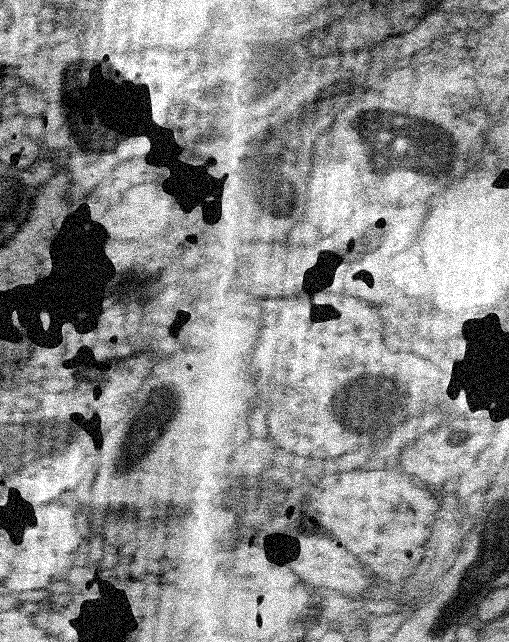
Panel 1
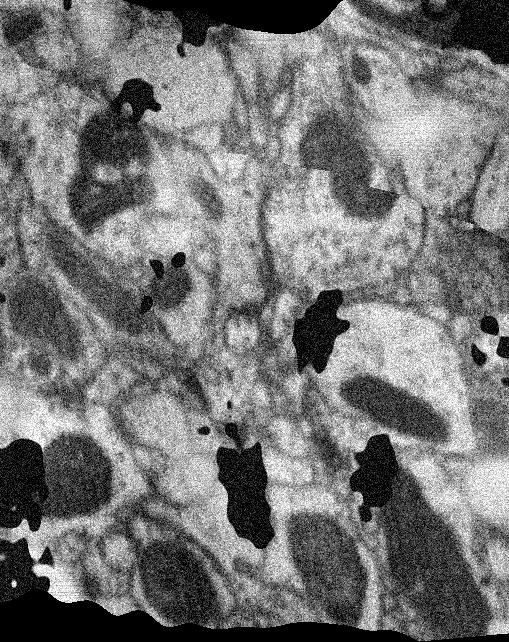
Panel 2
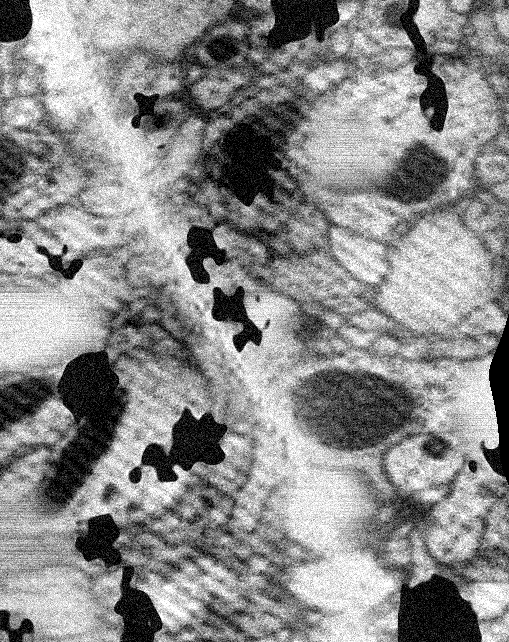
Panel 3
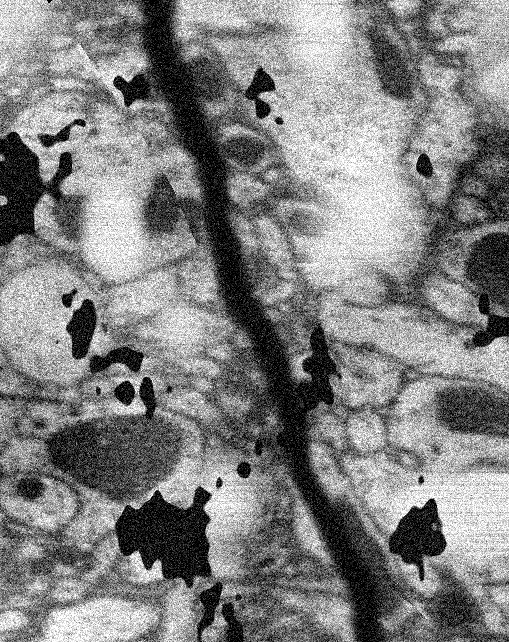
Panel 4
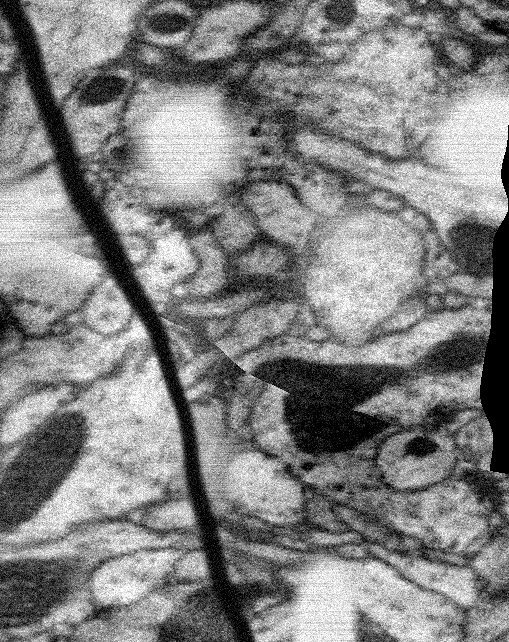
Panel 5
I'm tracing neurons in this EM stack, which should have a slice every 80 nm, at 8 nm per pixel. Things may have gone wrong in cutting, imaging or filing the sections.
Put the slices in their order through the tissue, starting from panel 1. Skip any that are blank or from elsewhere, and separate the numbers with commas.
1, 2, 3, 4, 5

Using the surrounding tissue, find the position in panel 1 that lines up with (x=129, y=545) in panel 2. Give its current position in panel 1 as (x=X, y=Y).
(x=26, y=164)

